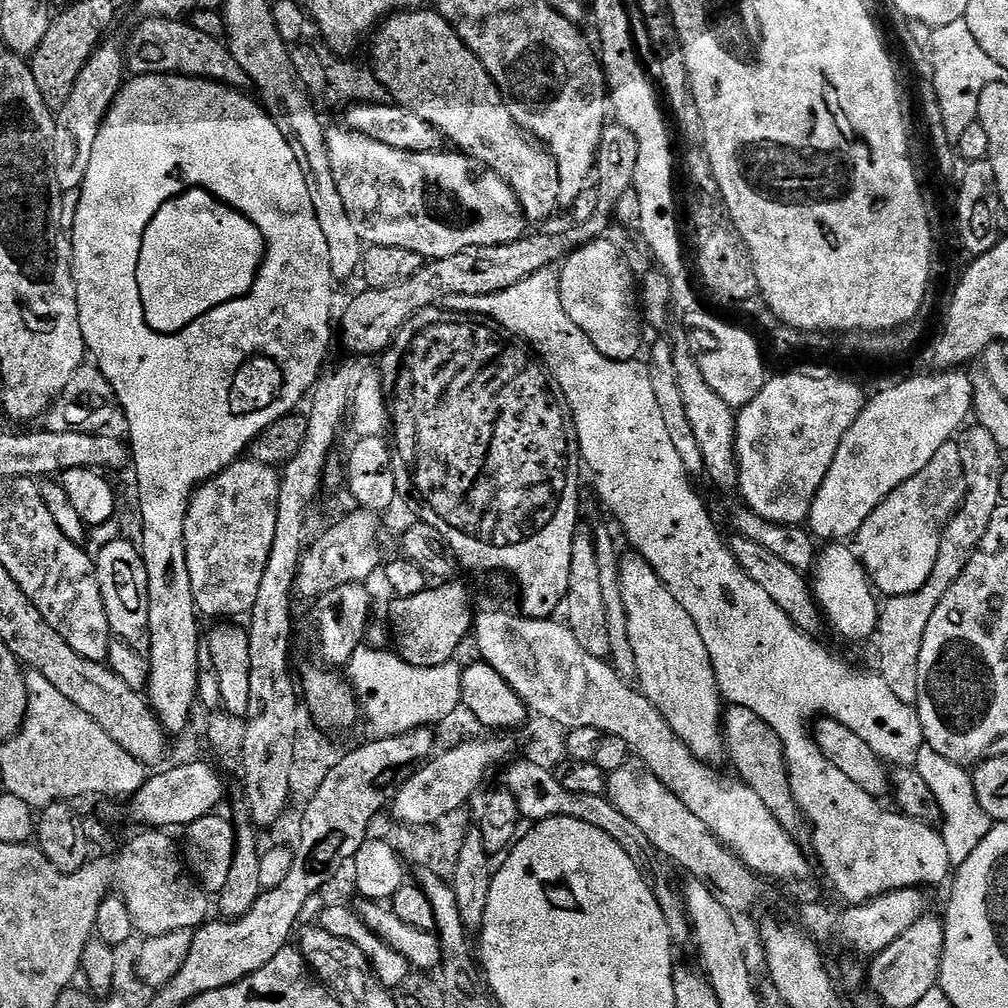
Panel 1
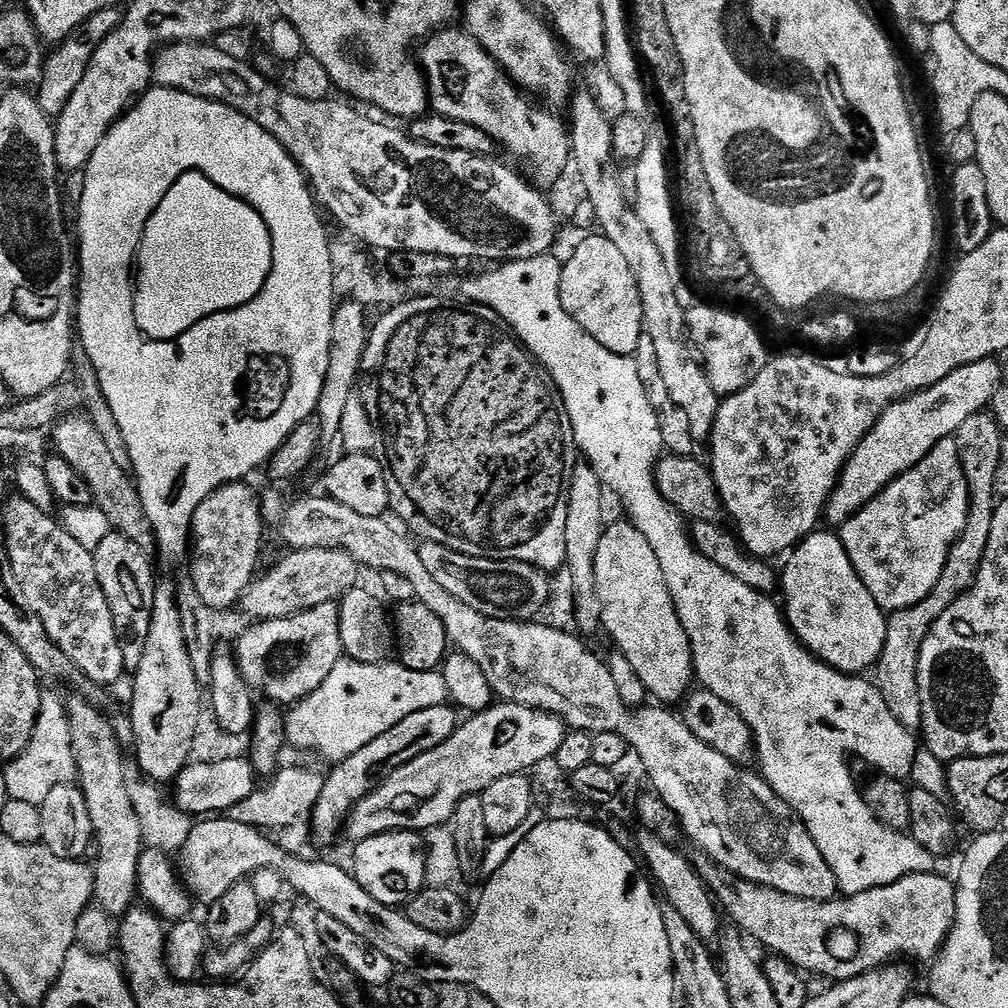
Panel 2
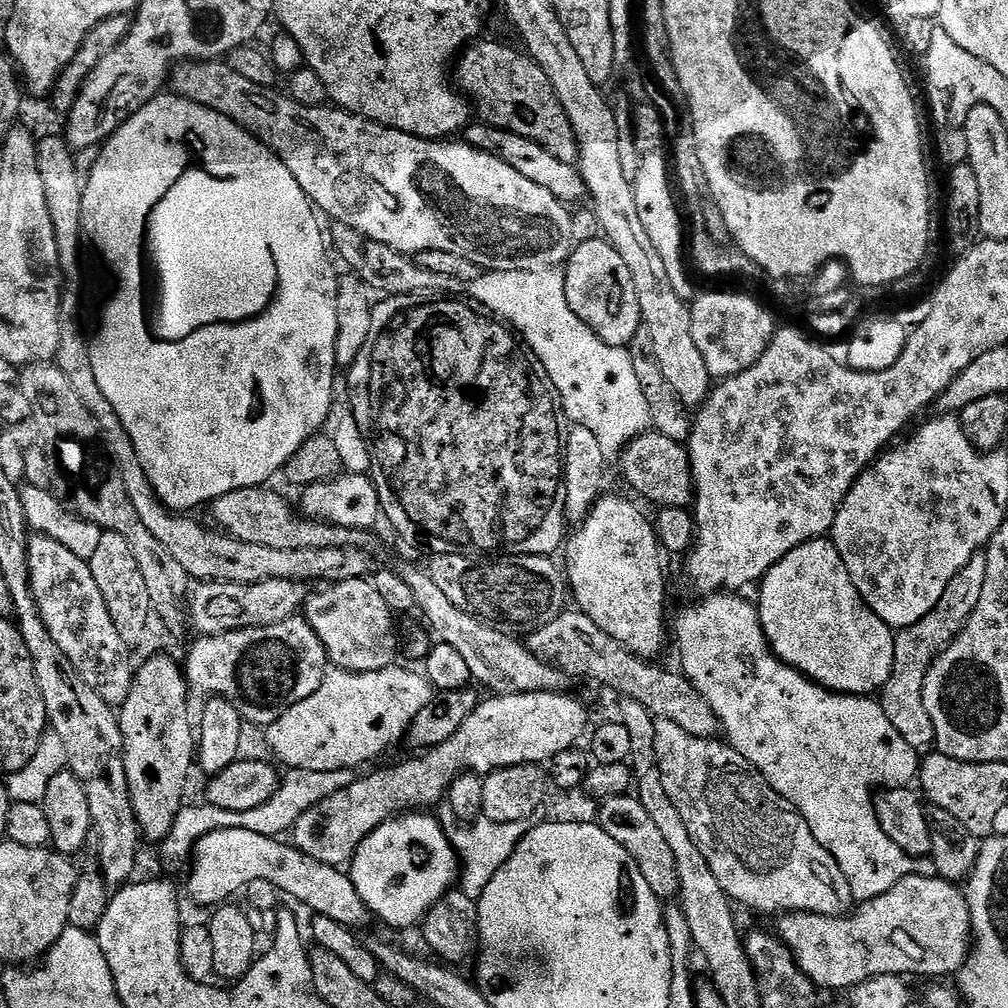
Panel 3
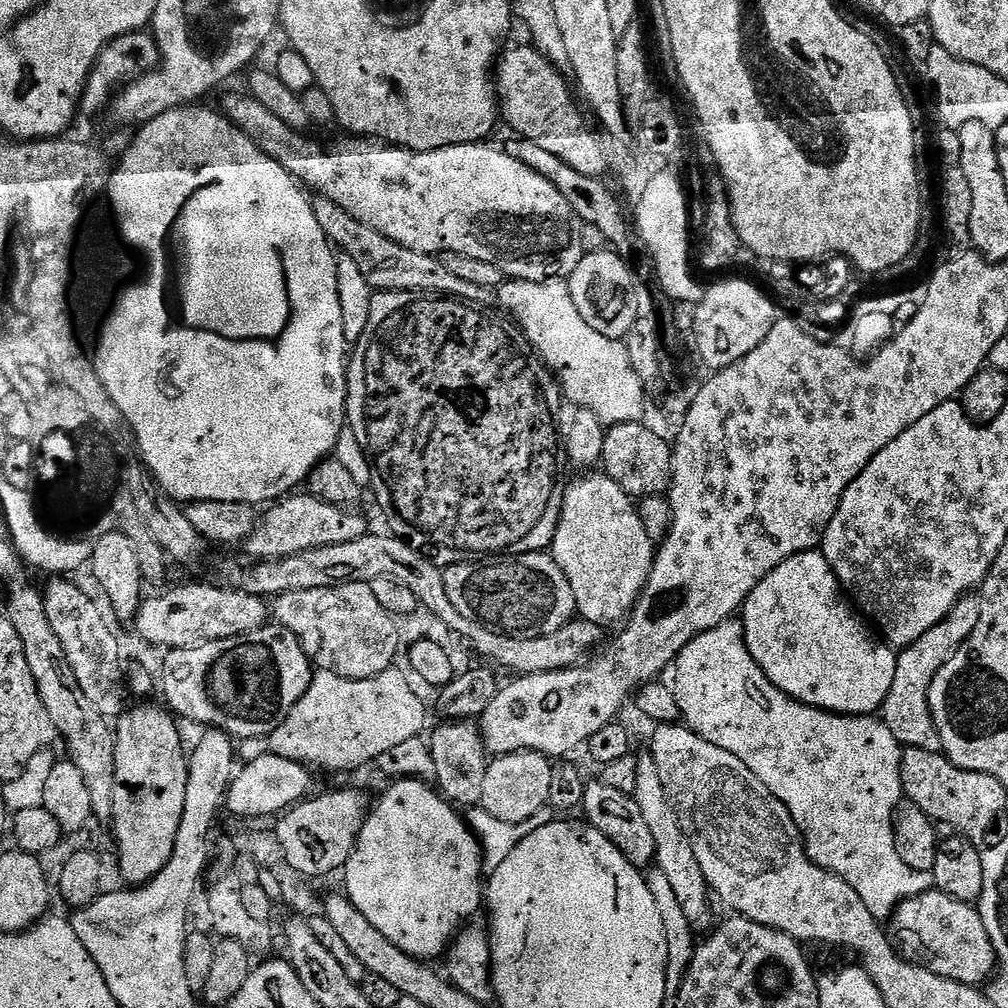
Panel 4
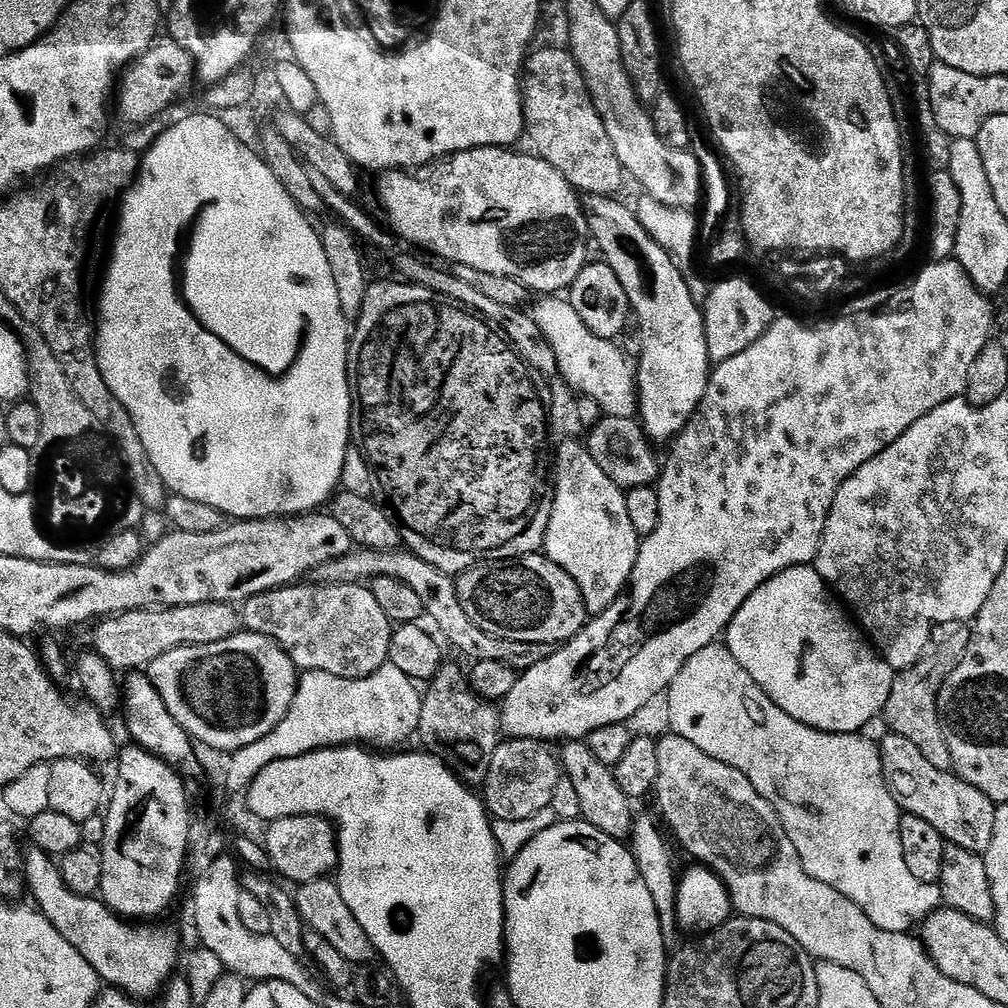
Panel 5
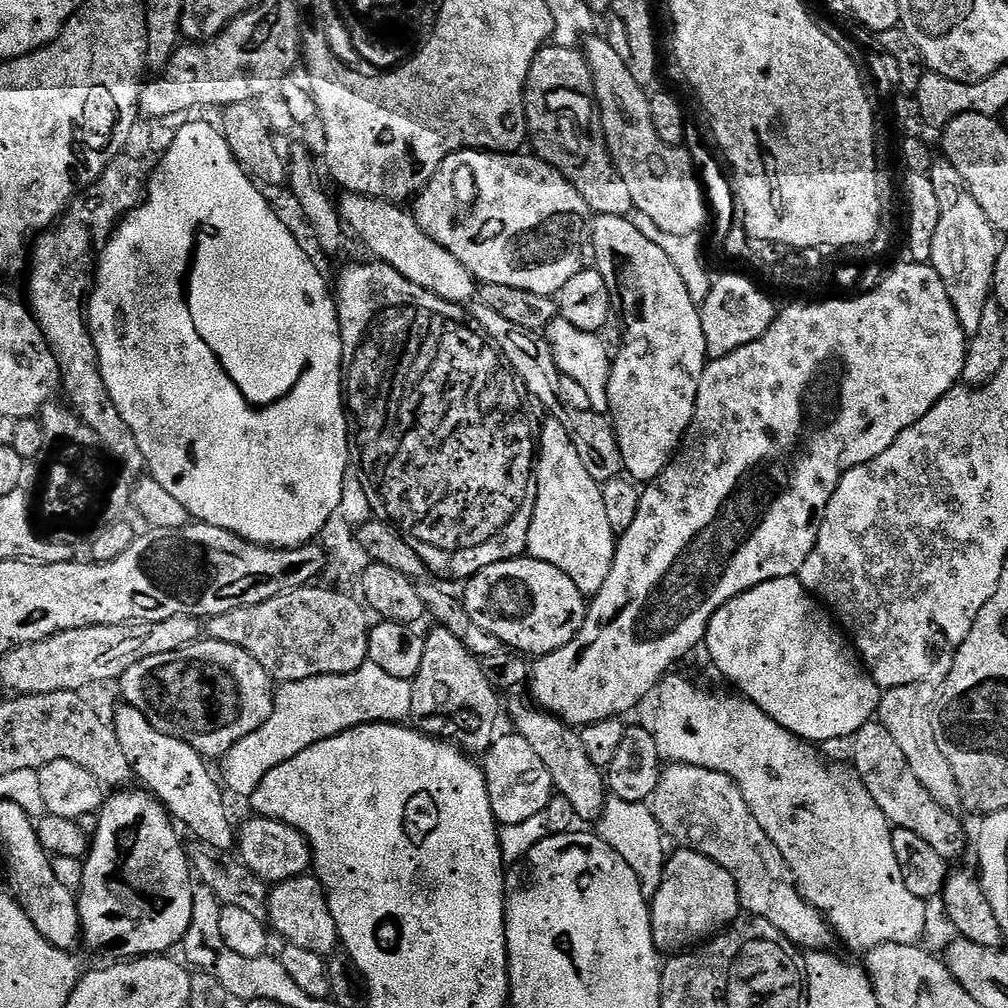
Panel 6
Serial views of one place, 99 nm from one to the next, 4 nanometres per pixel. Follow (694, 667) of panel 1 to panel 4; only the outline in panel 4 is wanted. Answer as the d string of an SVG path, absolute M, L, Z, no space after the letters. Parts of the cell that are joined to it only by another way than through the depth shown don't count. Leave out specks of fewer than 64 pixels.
M592 474L581 475L584 477L582 477L581 480L574 481L573 484L569 486L568 493L566 491L563 493L560 506L560 524L556 528L556 537L552 539L550 555L552 559L556 561L557 566L559 566L559 568L566 574L566 578L574 590L577 613L579 613L583 619L601 626L616 623L616 625L619 625L621 621L631 613L632 609L636 607L636 603L640 600L640 595L642 595L645 586L648 584L648 579L652 573L652 562L654 559L654 541L648 537L646 526L642 524L642 518L640 517L640 513L637 505L634 503L633 497L629 496L627 492L624 492L622 486L618 486L618 482L614 482L606 474L599 474L600 476L588 475Z

